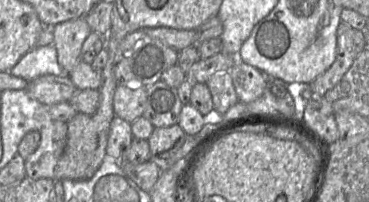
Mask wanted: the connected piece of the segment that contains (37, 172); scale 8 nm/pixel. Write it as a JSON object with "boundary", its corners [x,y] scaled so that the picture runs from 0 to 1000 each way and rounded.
{"boundary":[[[144,594],[106,653],[111,693],[103,733],[68,787],[70,861],[87,886],[144,886],[182,703],[182,604]]]}

